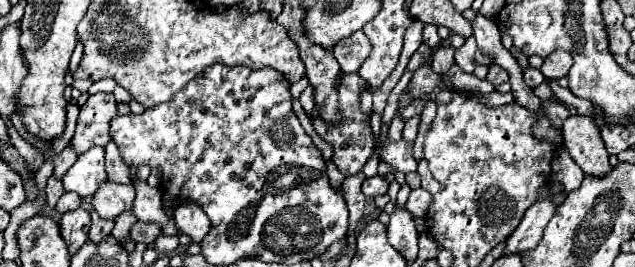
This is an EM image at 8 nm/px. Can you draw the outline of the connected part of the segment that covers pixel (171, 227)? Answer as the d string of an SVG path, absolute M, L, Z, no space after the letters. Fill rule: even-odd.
M131 168L131 182L137 190L137 198L133 202L133 214L138 220L143 222L157 222L161 225L163 234L167 236L179 236L181 246L189 246L191 238L185 234L177 234L177 228L171 220L167 220L167 216L163 214L161 208L161 192L159 188L151 188L145 180L137 178L137 170Z

